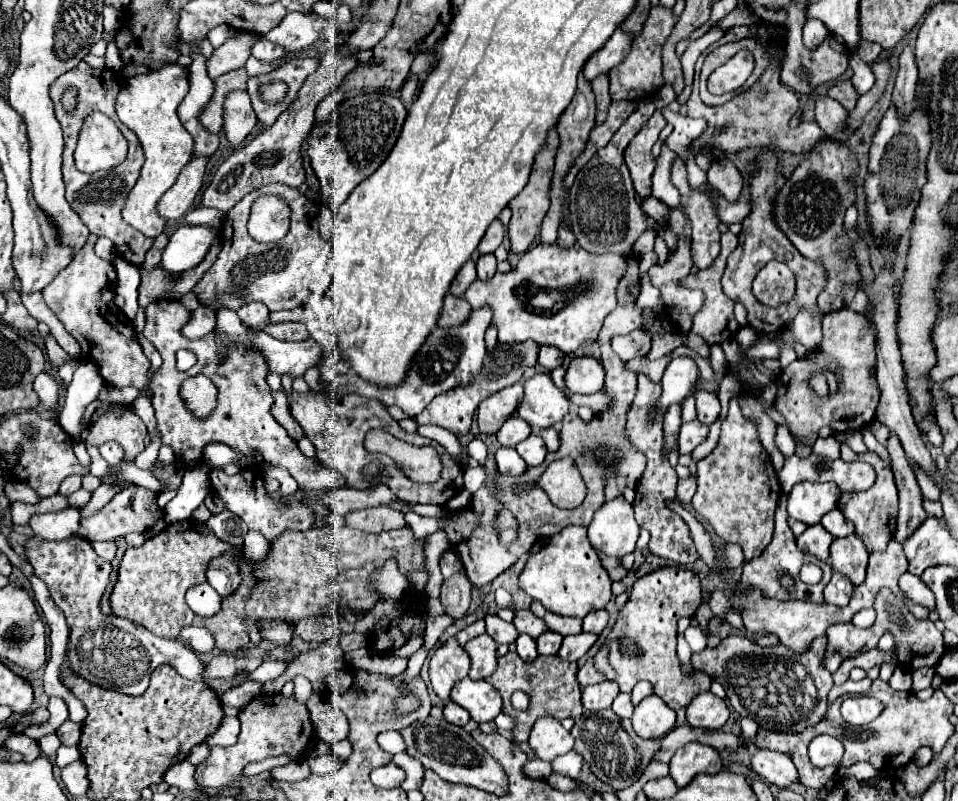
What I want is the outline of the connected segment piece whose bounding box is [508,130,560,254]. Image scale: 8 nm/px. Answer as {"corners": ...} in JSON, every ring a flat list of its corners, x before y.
{"corners":[[552,130,550,136,548,136,548,144,544,144,544,152,540,152,540,156,536,156,536,164,532,168,532,174,530,174,530,182,526,184,526,188,508,204,510,210,512,210,512,220,510,220,510,226,508,226,508,234,510,234,510,250,516,252,516,254,524,254,532,242,538,238,540,234,540,226,542,226,542,220,550,208,550,184,552,184,552,172,554,172,554,156,556,156,556,150,560,146,560,140,558,140,558,132]]}

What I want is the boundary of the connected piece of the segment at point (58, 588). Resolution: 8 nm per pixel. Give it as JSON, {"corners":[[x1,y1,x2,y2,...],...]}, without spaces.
{"corners":[[72,536,68,540,50,542,34,538,26,544,26,556,30,566,34,568,34,574,46,582,52,600,56,606,64,612,68,626,70,626,70,644,68,644,68,664,74,672,84,676,88,682,94,682,102,688,112,688,124,694,144,694,148,688,150,674,154,668,168,664,182,678,206,682,210,688,222,696,234,686,248,680,248,672,240,670,232,678,204,678,204,662,198,658,198,654,180,640,166,640,158,638,152,632,148,632,144,626,124,626,114,622,104,624,104,614,98,608,100,596,104,594,104,588,108,584,110,576,110,562,102,560,88,544,88,540,80,536]]}

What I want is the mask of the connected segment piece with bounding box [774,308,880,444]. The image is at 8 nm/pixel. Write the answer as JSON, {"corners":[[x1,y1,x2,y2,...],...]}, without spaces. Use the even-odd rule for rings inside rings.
{"corners":[[842,308,838,312,832,312,830,316,824,316,822,330,824,330,822,346,810,352,806,358,792,362,776,378,778,394,776,394,774,408,788,420,788,430,808,444,812,444,818,438,818,430,822,426,830,426,834,432,866,428,876,418,876,406,880,398,876,378,872,376,872,368,876,366,874,364,876,362,876,352,874,352,876,334,870,328,866,316,856,314,848,308],[832,362,840,370,840,382,832,394,820,398,808,386,808,380,816,372,830,370]]}

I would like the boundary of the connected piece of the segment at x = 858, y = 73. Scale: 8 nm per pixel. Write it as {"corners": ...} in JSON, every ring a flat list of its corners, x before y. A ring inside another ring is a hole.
{"corners":[[850,66,850,68,854,70,854,76,852,76,854,88,858,90,858,94,866,94,874,84,874,74,870,66]]}

